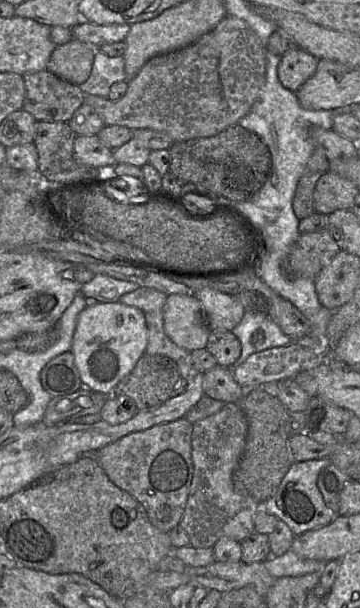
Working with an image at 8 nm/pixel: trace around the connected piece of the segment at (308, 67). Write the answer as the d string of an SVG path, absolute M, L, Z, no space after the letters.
M300 48L290 50L281 56L278 79L286 89L296 92L314 75L318 62L319 59Z

